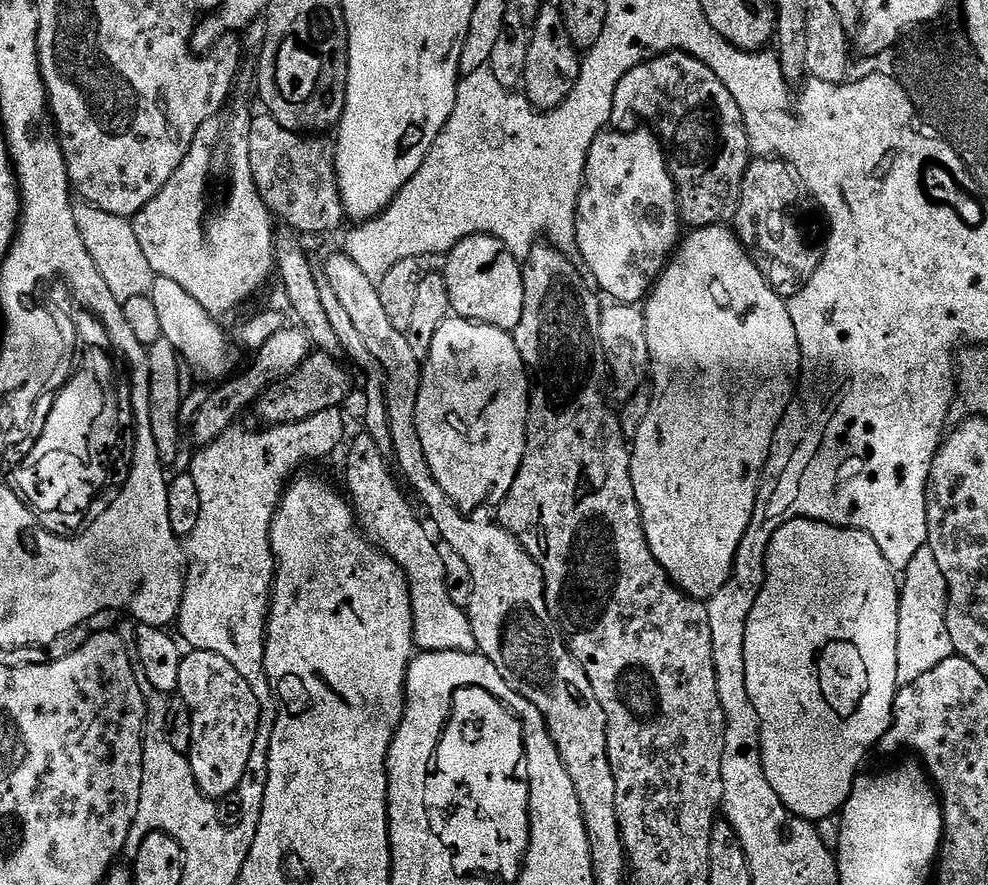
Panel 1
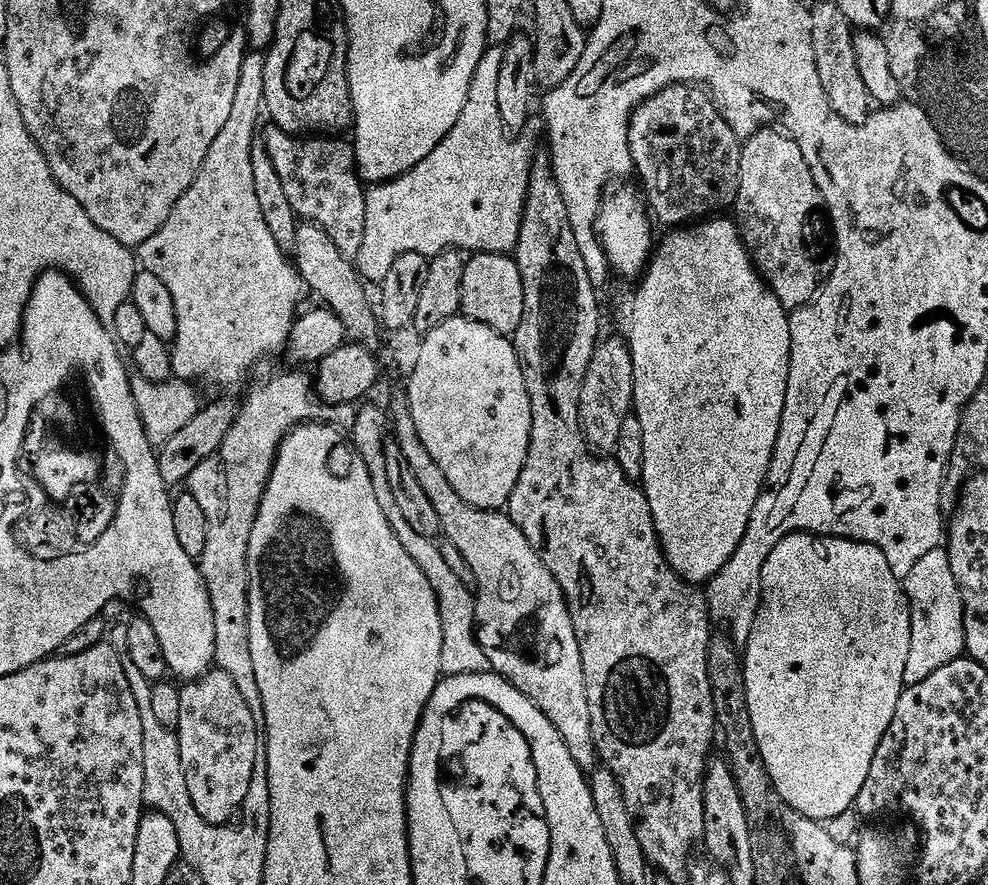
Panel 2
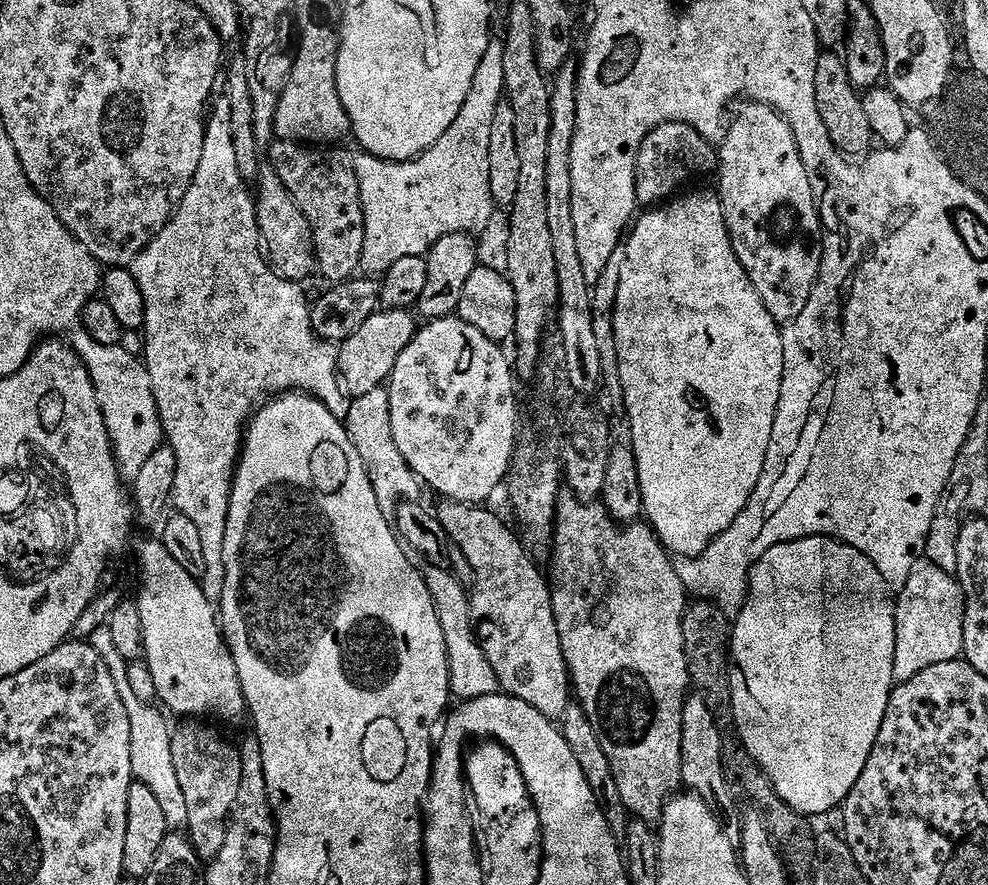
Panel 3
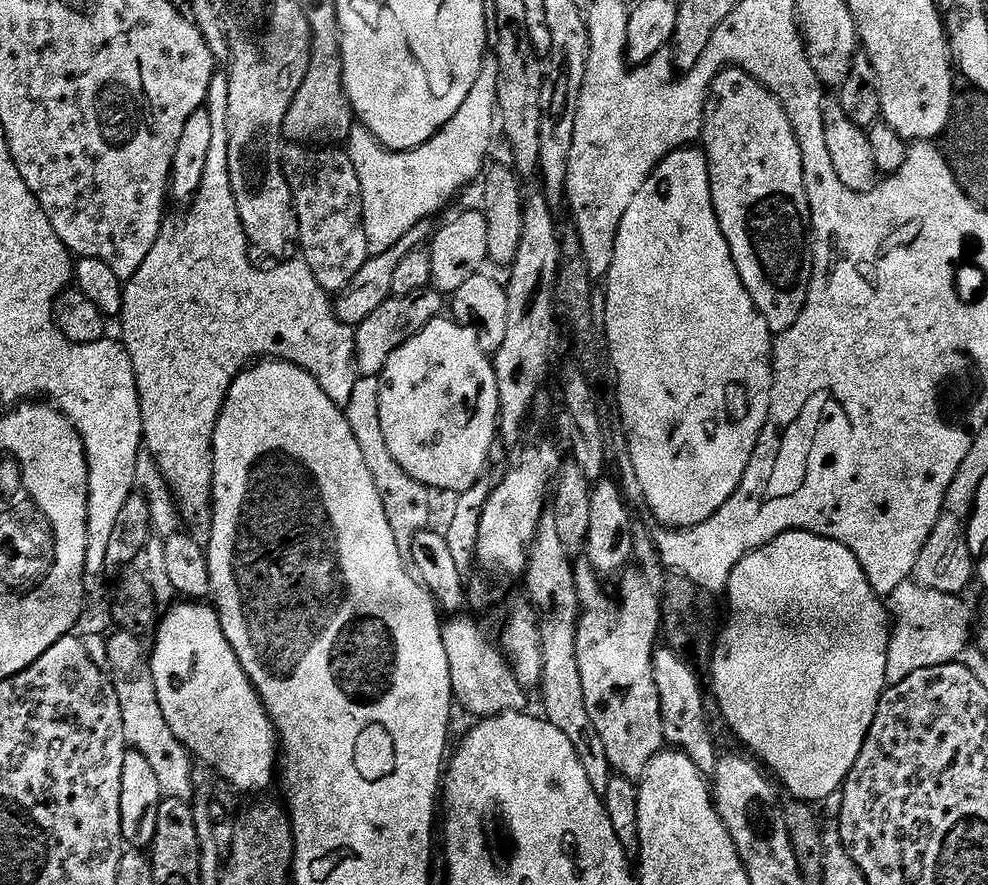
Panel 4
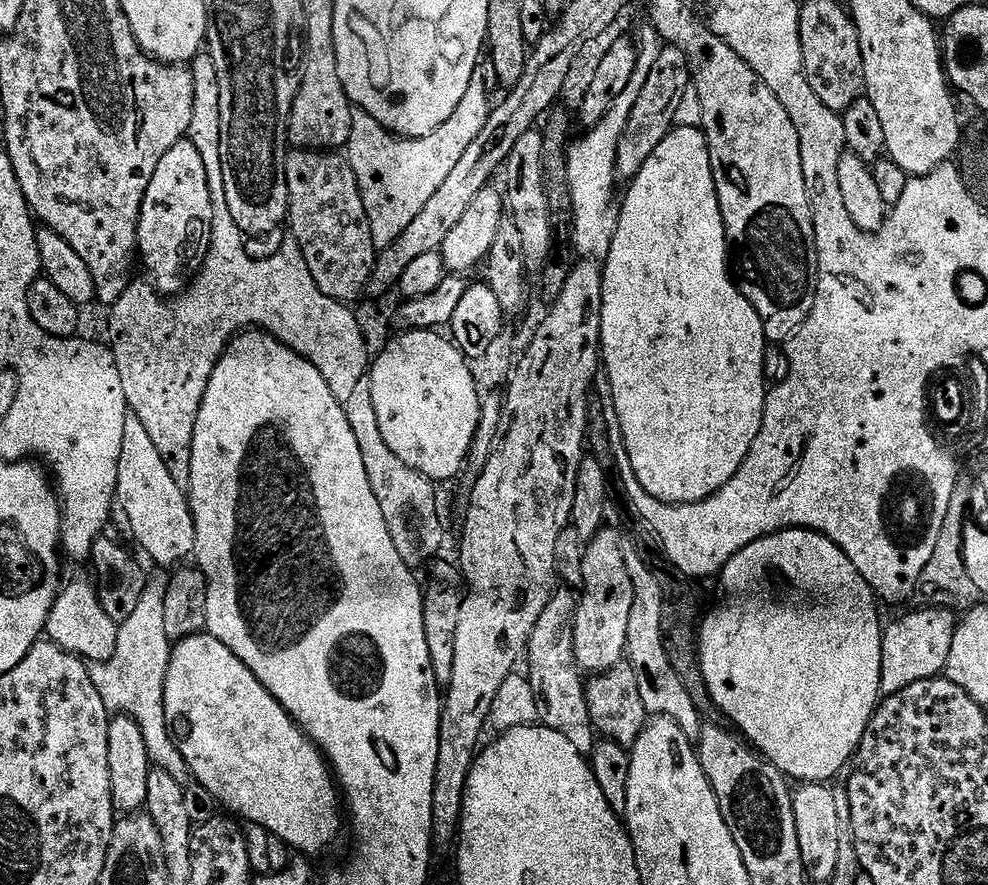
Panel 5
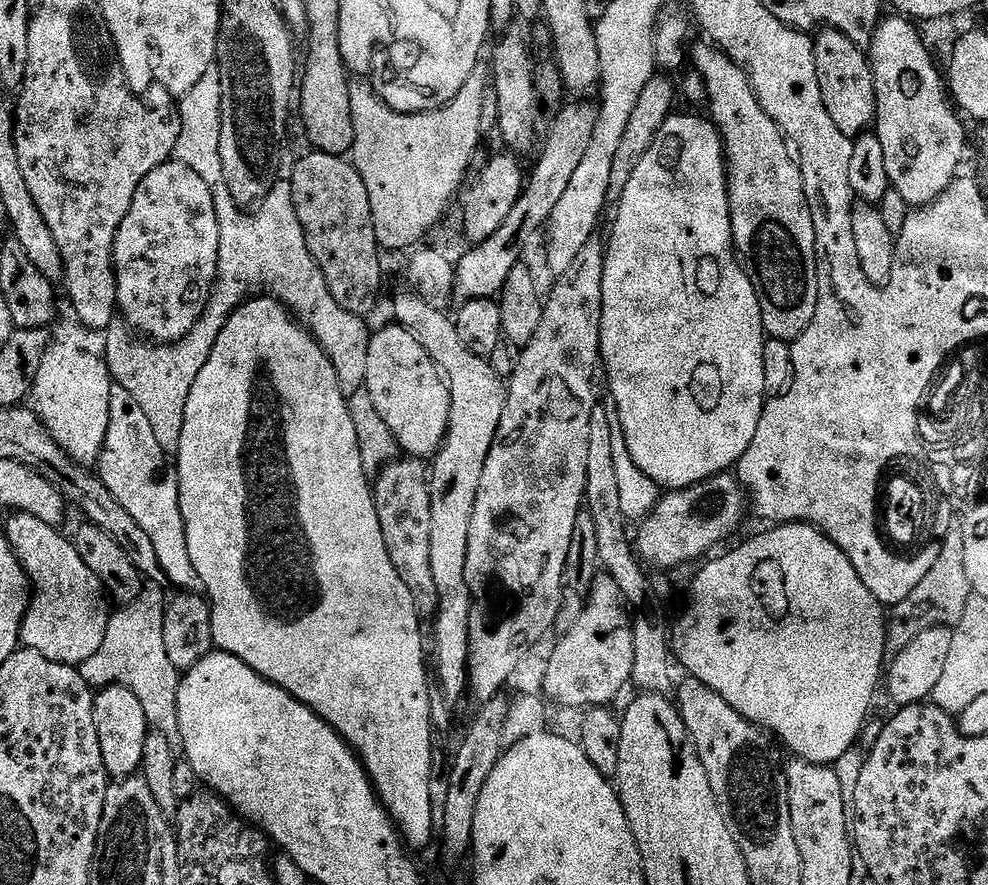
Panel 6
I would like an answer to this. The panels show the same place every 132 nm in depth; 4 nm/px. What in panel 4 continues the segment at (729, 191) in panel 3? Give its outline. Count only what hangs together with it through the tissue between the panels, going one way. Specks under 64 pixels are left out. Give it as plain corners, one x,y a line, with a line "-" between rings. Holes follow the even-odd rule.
725,67
718,73
708,86
708,101
704,107
704,134
702,148
708,158
710,170
710,186
712,187
712,201
716,217
720,223
722,234
730,246
730,254
734,258
734,266
738,270
744,289
750,294
754,306
760,311
760,316
766,318
768,328
773,334
779,334
790,330
794,322
798,322
798,314
806,306
808,287
812,281
812,238
810,229
812,226
812,211
808,205
808,195
804,189
804,171
802,170
802,154
800,153
800,140
794,134
790,126
790,118
784,113
776,95
769,92
759,80
753,78
749,72
743,72
741,68

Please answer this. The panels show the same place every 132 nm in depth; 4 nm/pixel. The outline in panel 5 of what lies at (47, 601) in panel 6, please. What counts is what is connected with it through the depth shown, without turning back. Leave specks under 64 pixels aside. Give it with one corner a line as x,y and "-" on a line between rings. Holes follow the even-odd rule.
72,580
68,585
59,589
58,595
52,609
48,615
48,626
46,636
51,643
57,644
62,650
66,650
72,656
79,656
85,662
92,664
101,664
106,662
114,654
114,646
118,646
118,634
120,633
118,625
112,621
110,614
102,610
100,596
96,593
95,587
84,580

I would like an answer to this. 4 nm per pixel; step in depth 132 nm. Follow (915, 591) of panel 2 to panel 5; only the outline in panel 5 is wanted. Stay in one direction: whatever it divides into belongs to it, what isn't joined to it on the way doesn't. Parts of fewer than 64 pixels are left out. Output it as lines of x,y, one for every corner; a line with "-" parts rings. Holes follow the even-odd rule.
920,606
917,612
901,618
897,624
888,624
882,646
882,678
880,691
893,696
914,682
939,677
950,658
950,646
954,646
954,634
958,616
951,608
943,606

